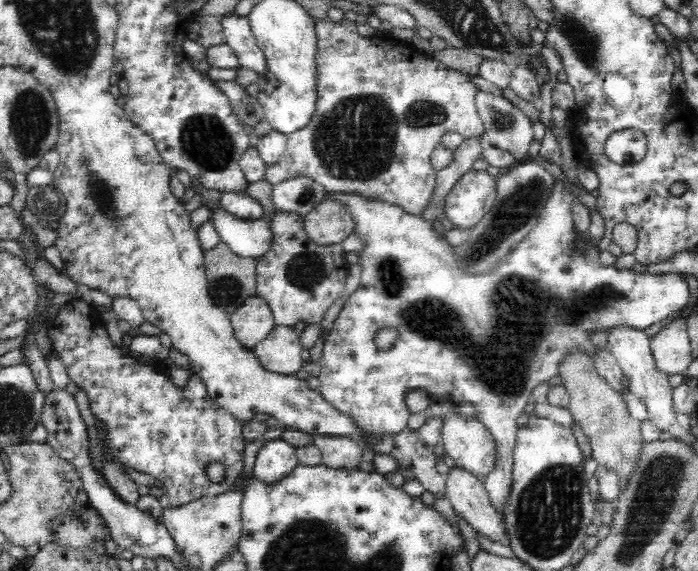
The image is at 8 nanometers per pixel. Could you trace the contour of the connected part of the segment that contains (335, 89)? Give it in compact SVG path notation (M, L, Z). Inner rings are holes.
M329 18L315 24L318 39L318 52L316 52L316 62L318 67L316 110L312 115L311 121L300 130L287 135L287 149L284 156L278 163L271 164L265 172L265 178L270 184L278 184L280 181L288 180L302 174L304 177L311 177L316 183L323 185L326 192L348 192L349 194L360 195L364 199L383 200L385 203L396 204L412 215L421 215L431 201L435 193L437 171L431 163L431 154L441 143L441 138L447 132L458 132L465 139L475 138L483 135L485 128L477 106L475 103L476 94L480 91L474 83L470 74L460 72L444 66L435 58L431 58L428 52L418 52L413 46L402 46L402 42L382 42L382 46L372 46L370 36L363 36L358 33L359 27L352 21L342 21L340 24L332 23Z

